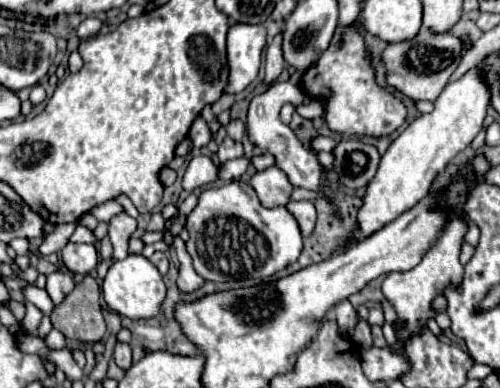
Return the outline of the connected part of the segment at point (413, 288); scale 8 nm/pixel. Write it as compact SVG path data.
M455 209L453 217L449 219L443 235L439 241L423 255L421 263L415 265L409 271L403 273L389 273L383 281L383 293L387 301L395 307L399 319L407 321L407 331L401 333L401 337L409 337L413 333L419 333L419 327L425 323L427 317L433 317L435 313L431 311L431 301L435 295L443 293L447 285L459 285L461 275L463 275L463 265L459 263L459 247L463 243L463 235L467 231L467 221L461 219L461 209Z

